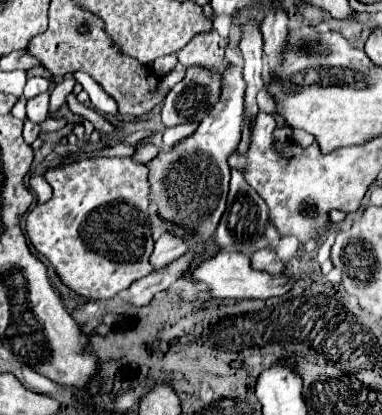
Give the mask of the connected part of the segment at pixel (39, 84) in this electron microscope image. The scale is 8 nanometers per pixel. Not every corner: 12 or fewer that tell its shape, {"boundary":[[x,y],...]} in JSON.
{"boundary":[[27,78],[25,98],[35,98],[51,88],[45,78]]}

